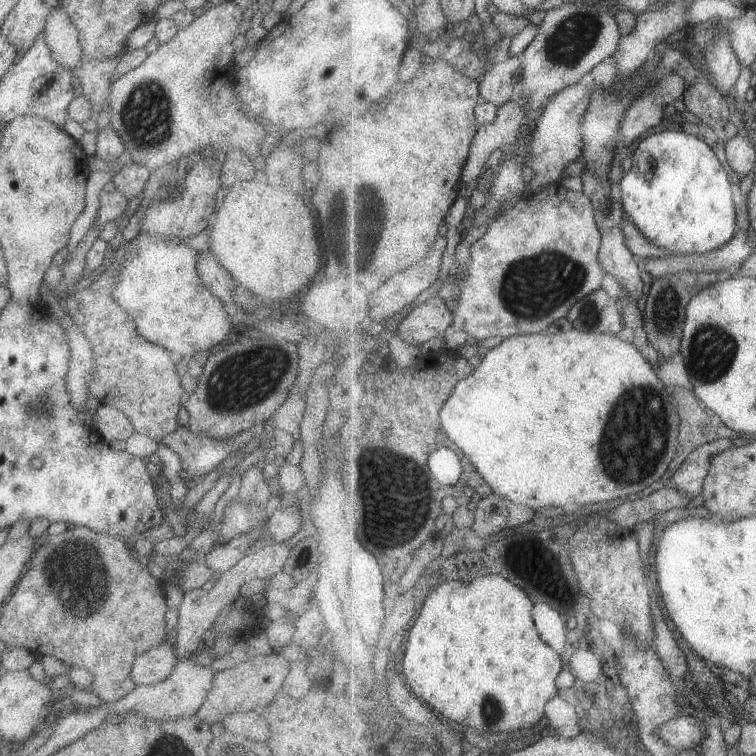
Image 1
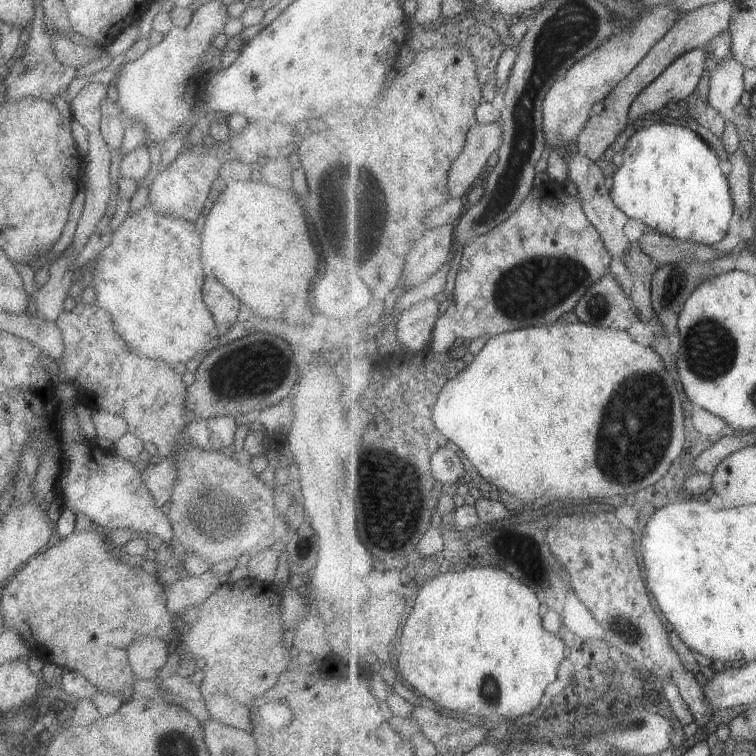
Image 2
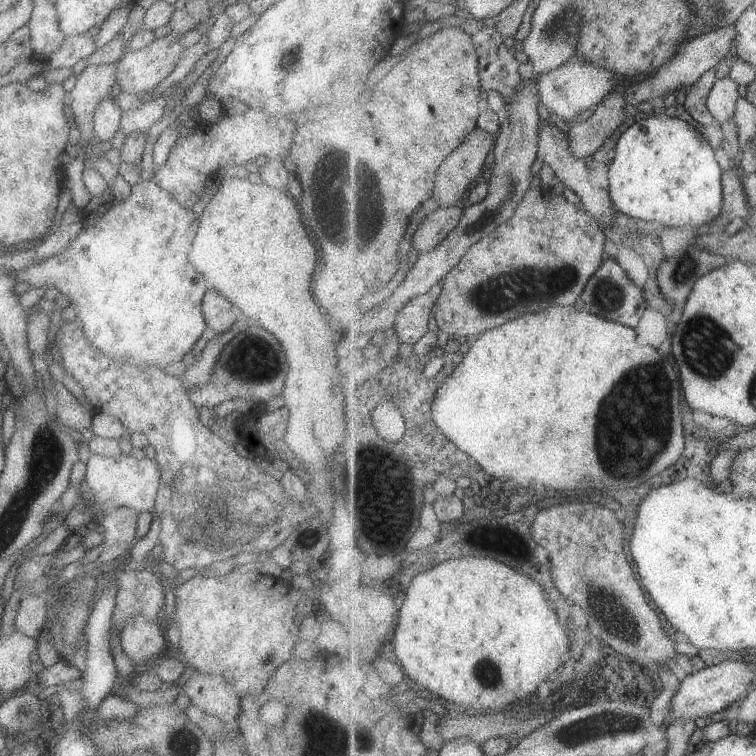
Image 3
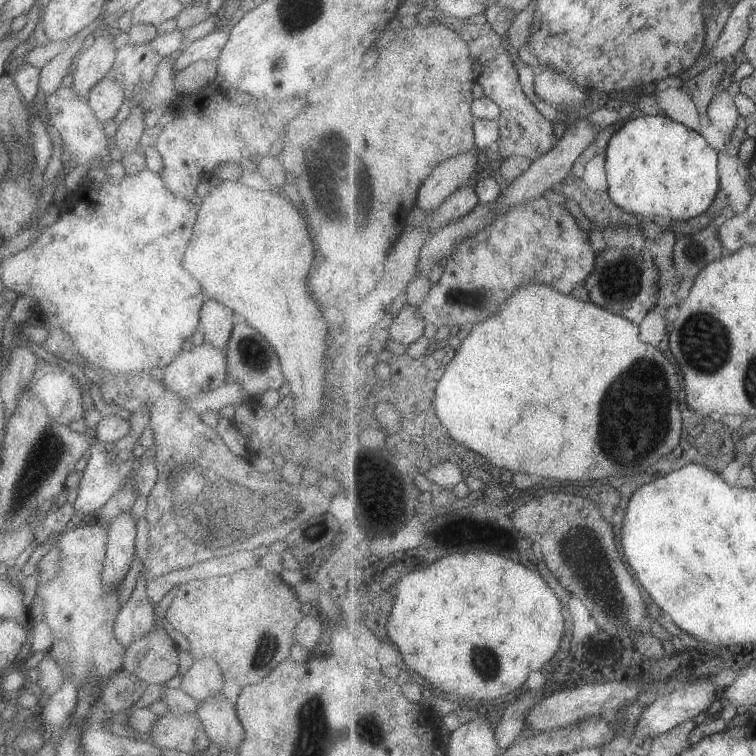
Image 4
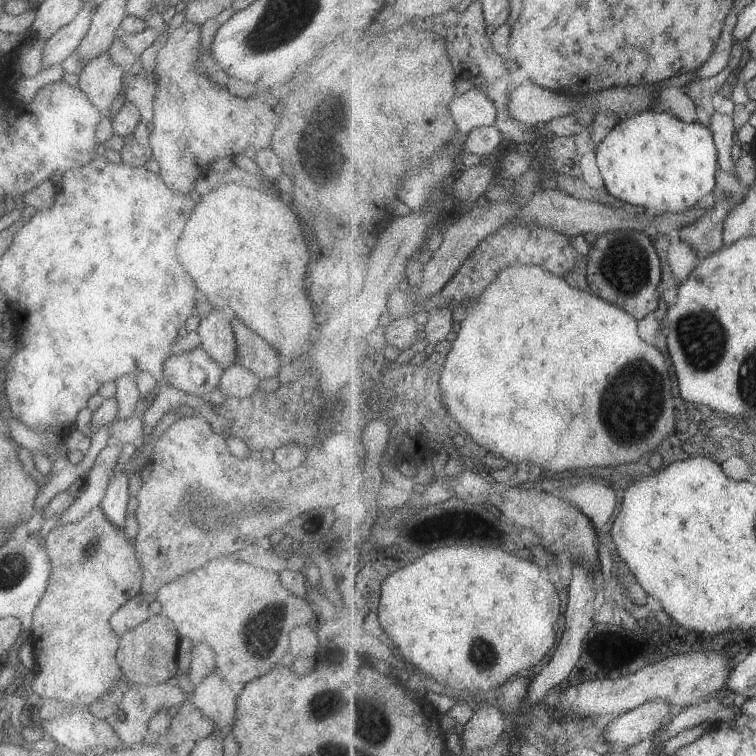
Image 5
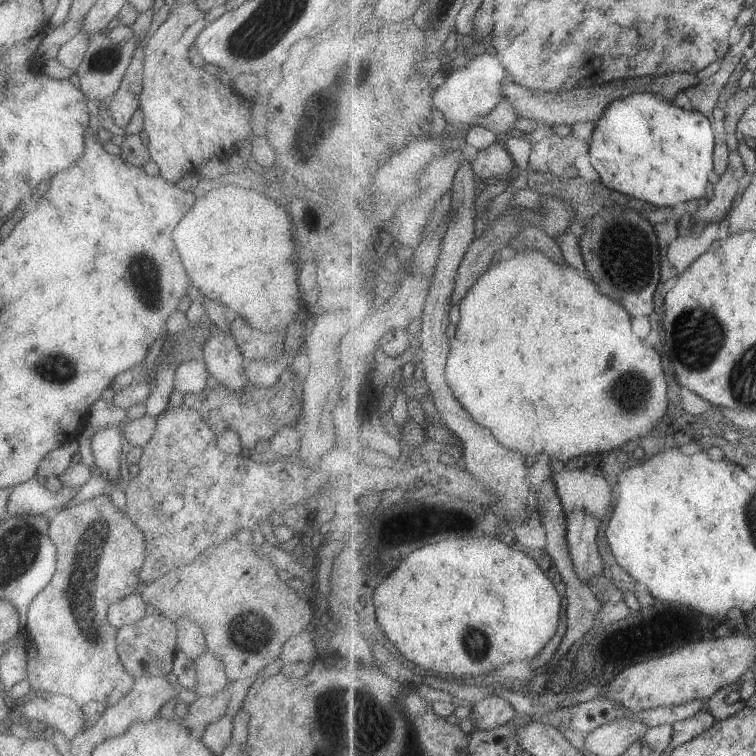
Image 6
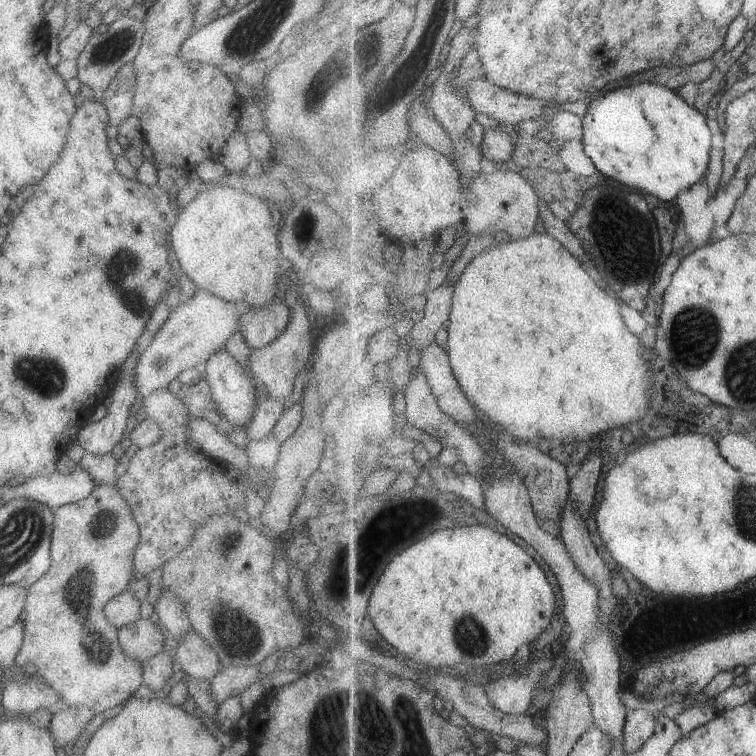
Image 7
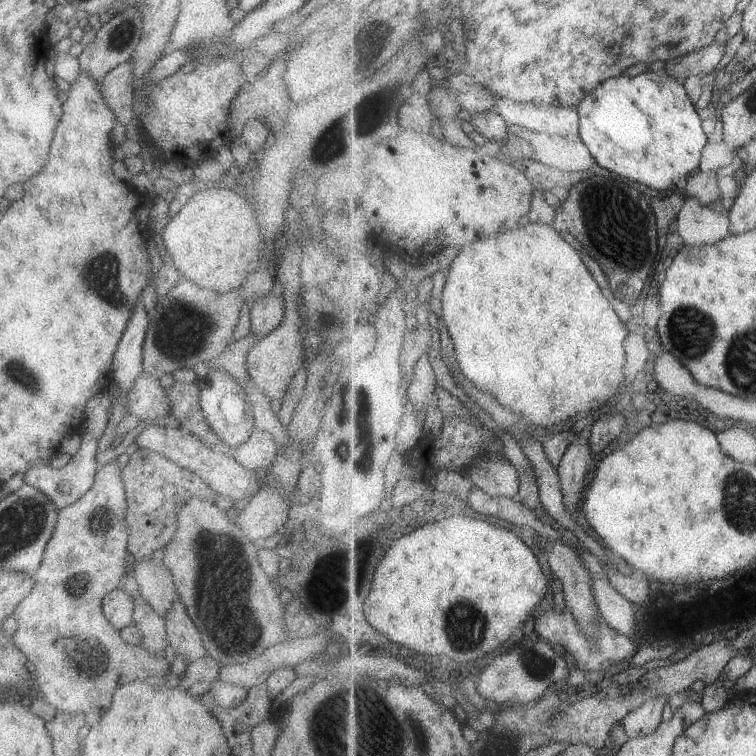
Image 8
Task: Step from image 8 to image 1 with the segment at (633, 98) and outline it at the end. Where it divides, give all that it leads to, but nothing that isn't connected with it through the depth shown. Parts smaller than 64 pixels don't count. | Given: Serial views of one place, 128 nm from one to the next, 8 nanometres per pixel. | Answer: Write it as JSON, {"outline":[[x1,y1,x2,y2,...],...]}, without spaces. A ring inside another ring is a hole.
{"outline":[[657,131,657,134,647,136,645,140,642,140,638,144,638,147,633,154,633,168,625,174,625,178,623,178,621,184,617,187,617,198,619,199,621,206,624,208,626,215,635,223,635,226,637,226,637,228,639,228,639,230,643,232,653,244,657,244,659,248,663,248,664,251,671,255,690,254,705,256,706,252,719,250,719,248,723,248,723,246,729,244,738,232,738,227,735,225,736,208,735,200,733,200,733,188,731,188,731,180,729,180,727,170,723,168,721,159,715,154,714,148,711,148,707,142,703,142,701,138,697,138,696,136,687,134,683,131]]}

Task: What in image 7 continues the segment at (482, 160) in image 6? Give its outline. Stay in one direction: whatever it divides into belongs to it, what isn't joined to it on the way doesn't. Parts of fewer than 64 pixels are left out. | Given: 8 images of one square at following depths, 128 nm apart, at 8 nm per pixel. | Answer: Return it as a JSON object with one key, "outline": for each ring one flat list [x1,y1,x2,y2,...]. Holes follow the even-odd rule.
{"outline":[[505,125,484,129,483,156,495,166,511,166,513,154,517,150,516,132]]}

